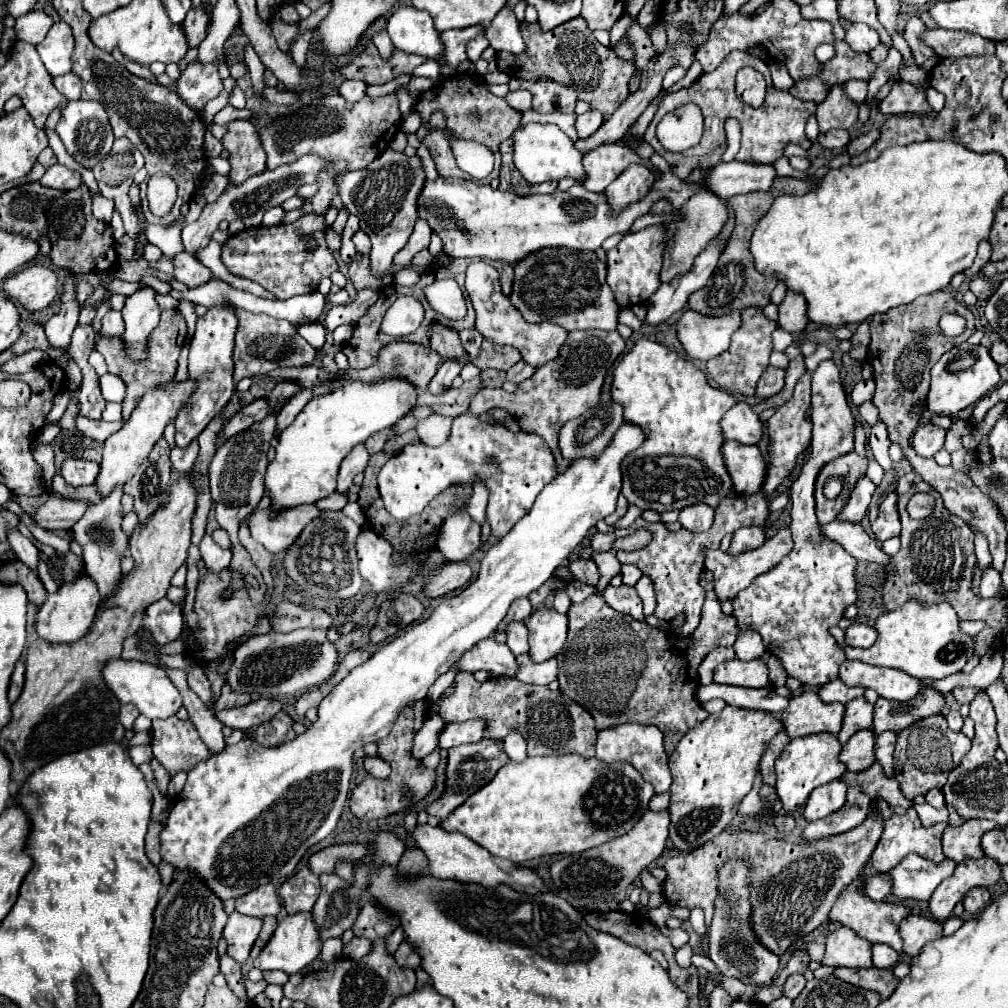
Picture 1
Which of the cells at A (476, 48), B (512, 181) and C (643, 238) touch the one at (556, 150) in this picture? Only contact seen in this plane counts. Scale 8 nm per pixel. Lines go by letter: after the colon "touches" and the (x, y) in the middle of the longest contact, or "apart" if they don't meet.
A: apart
B: touches (516, 166)
C: apart

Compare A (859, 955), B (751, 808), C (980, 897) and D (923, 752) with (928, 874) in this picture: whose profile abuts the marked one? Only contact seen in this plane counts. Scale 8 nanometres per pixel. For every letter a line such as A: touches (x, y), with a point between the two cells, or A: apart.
A: apart
B: apart
C: apart
D: apart

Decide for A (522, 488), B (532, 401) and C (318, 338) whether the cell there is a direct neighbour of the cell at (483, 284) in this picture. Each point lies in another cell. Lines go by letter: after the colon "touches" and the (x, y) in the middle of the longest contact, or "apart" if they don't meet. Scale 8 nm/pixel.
A: apart
B: touches (557, 353)
C: apart

